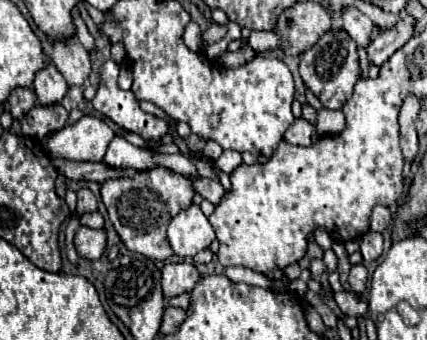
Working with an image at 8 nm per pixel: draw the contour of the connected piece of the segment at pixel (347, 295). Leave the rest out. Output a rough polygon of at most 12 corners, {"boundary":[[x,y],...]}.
{"boundary":[[342,290],[334,294],[346,316],[366,316],[368,304],[362,294]]}

